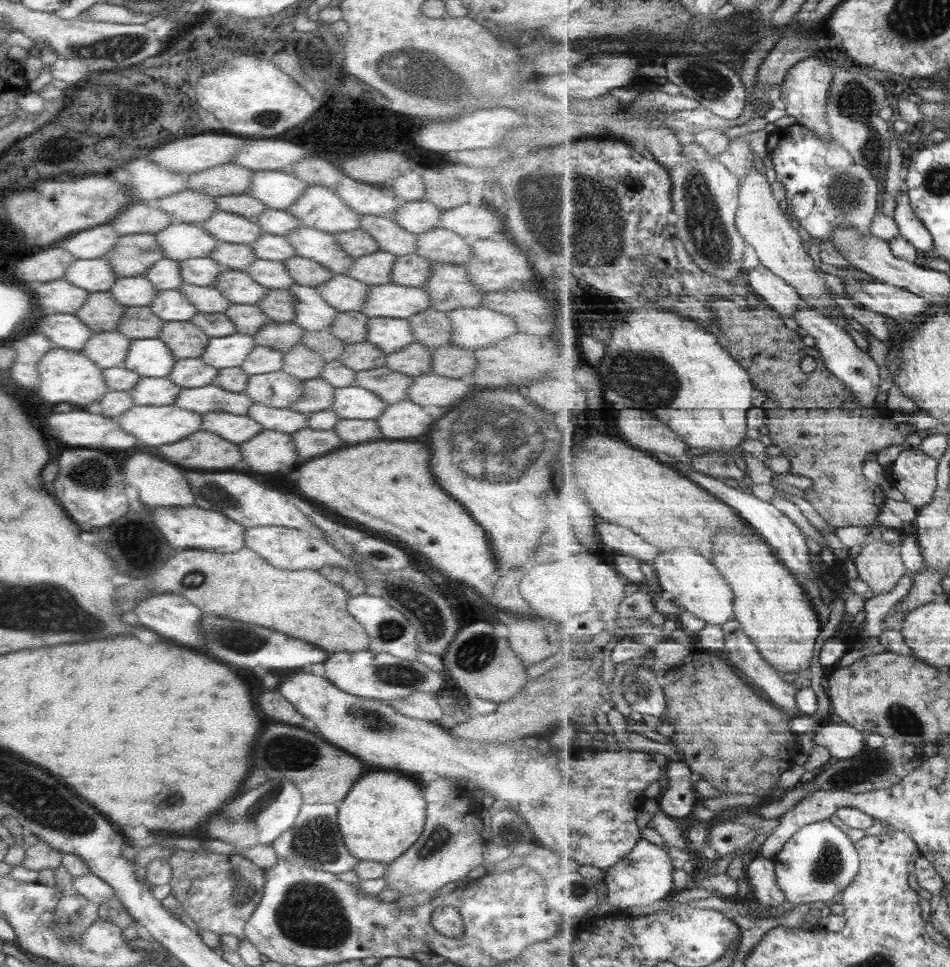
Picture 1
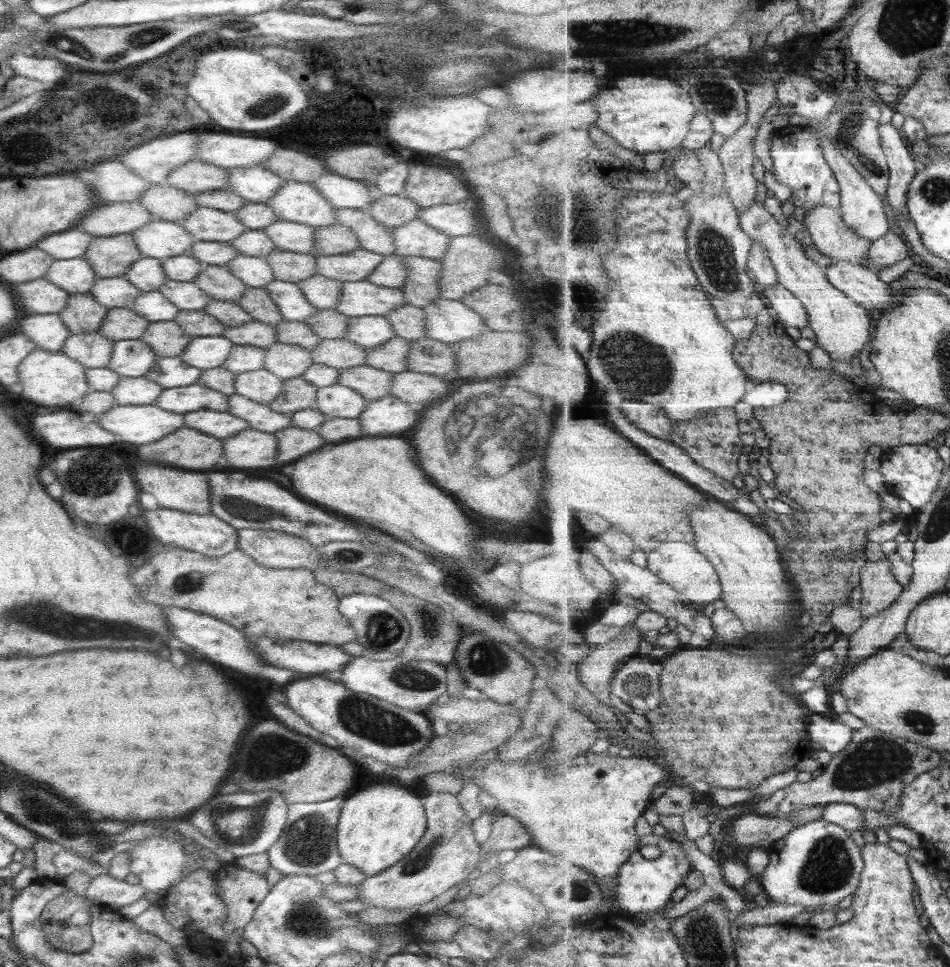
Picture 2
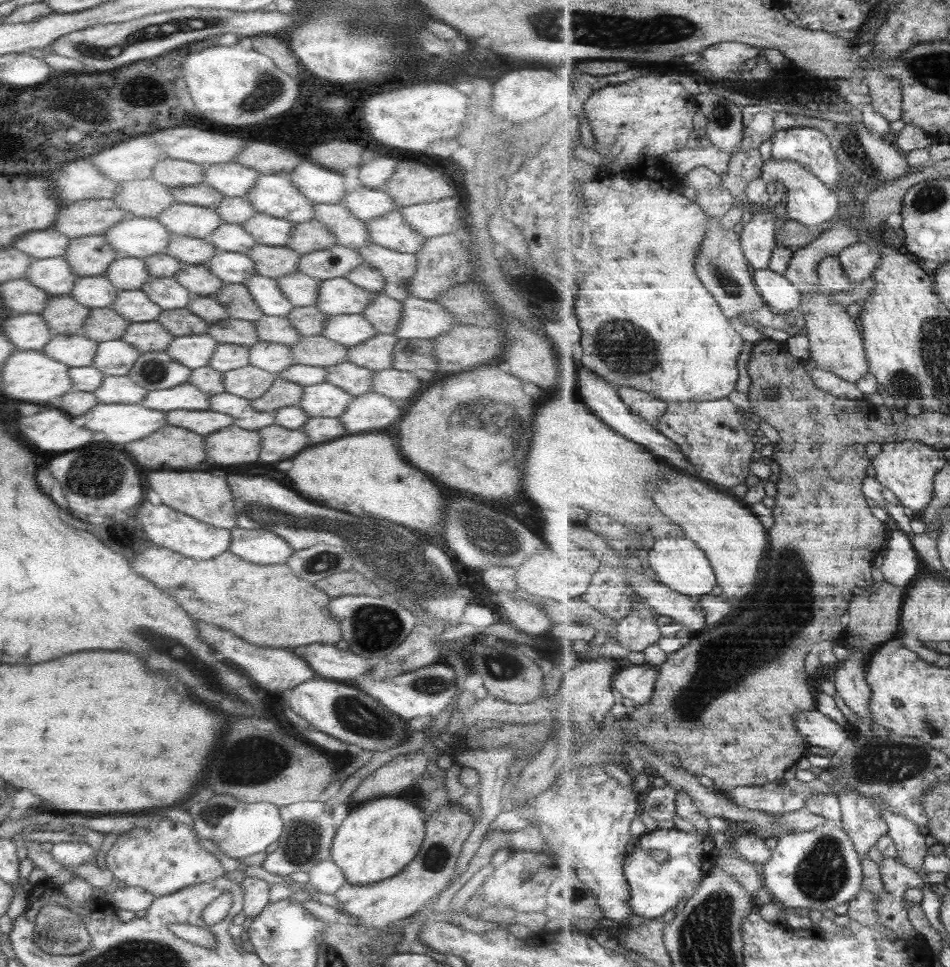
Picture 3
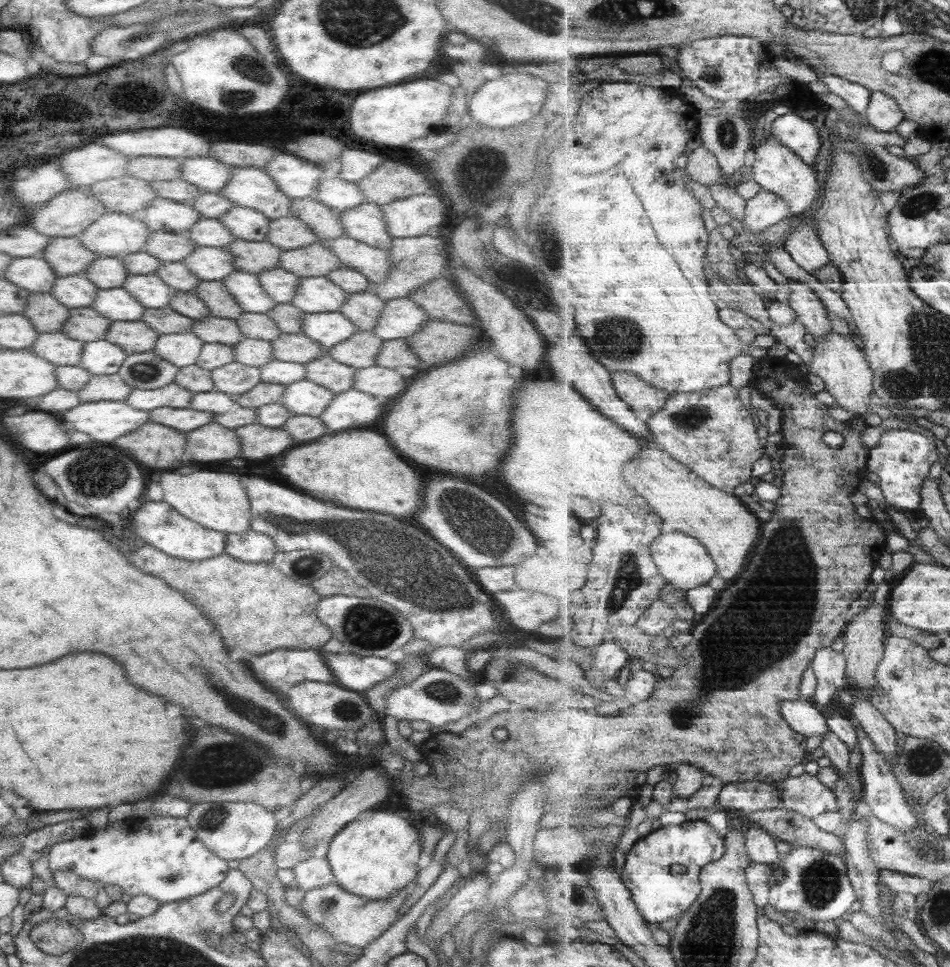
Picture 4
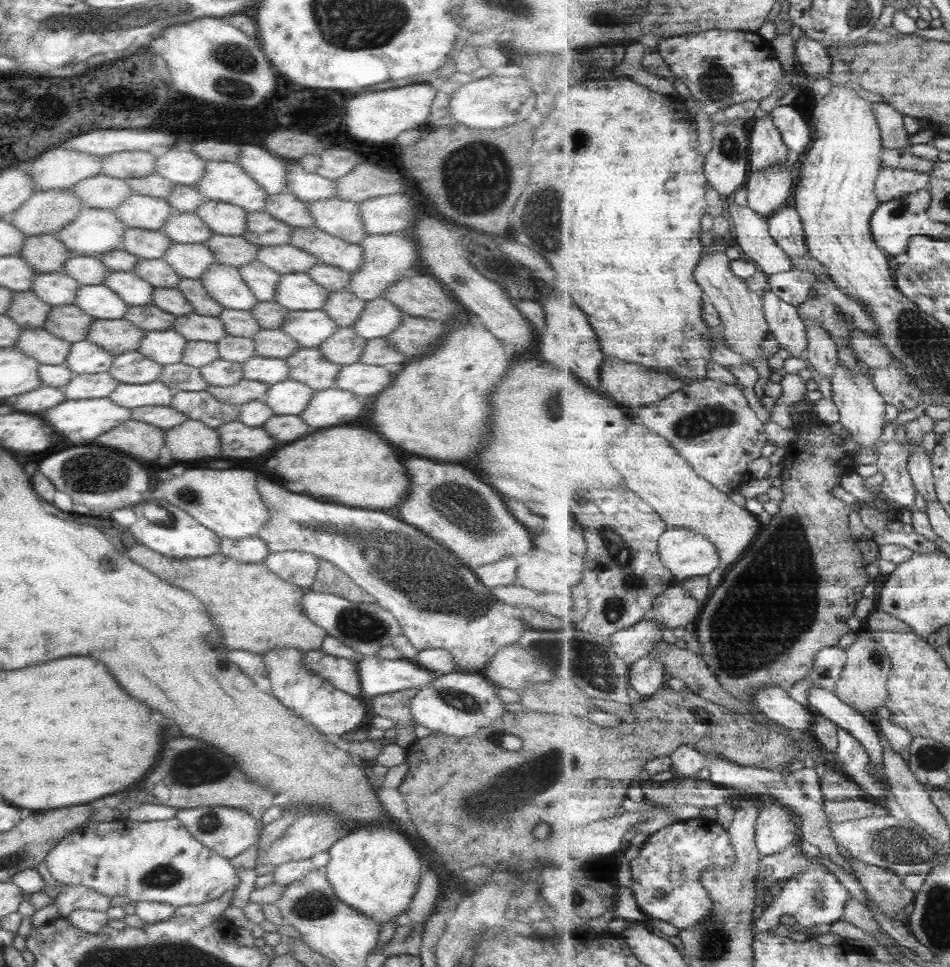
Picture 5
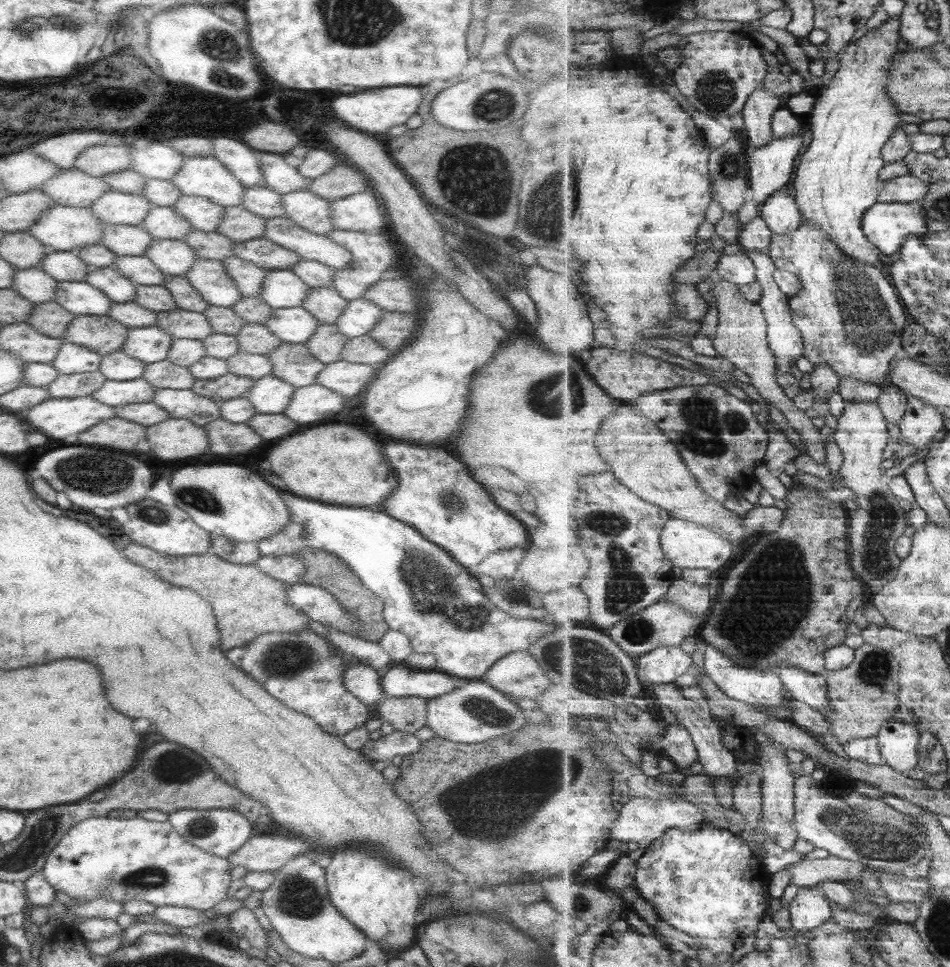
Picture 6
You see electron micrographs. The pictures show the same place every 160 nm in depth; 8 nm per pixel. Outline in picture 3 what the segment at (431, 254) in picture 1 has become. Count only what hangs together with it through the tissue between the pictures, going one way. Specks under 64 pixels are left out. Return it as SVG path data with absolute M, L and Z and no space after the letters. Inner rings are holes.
M395 207L389 210L387 214L364 224L371 244L390 249L393 252L414 255L425 240L407 226L405 219L399 213L399 209Z

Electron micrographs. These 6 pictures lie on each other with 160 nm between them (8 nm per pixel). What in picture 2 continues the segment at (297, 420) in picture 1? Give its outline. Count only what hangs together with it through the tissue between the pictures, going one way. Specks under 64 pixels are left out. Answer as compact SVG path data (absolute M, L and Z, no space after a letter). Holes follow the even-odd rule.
M233 393L226 398L226 412L247 422L250 429L267 434L290 426L290 415L277 414L267 405L257 404Z

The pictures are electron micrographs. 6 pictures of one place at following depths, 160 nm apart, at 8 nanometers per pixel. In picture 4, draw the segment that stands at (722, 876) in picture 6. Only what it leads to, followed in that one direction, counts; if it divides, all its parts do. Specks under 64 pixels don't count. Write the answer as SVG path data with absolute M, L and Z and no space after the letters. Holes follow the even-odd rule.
M686 820L681 825L667 825L639 839L625 855L622 879L630 888L634 901L642 915L653 925L666 920L680 919L702 895L702 868L721 860L726 854L725 837L719 836L713 826L704 820ZM673 866L683 866L683 870L673 870Z

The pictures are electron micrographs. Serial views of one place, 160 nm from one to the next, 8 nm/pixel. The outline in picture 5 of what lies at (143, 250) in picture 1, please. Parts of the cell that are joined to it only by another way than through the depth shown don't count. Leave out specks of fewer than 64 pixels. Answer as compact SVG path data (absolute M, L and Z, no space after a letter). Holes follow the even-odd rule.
M52 234L25 237L17 257L35 273L59 272L71 253Z

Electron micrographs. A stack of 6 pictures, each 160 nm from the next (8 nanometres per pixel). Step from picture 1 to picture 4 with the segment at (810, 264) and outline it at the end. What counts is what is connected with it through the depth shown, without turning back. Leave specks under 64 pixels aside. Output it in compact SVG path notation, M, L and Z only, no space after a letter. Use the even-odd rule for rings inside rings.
M830 330L827 336L814 344L815 353L809 372L819 376L825 389L836 399L837 405L849 412L854 412L855 420L861 422L870 412L871 394L874 393L874 370L870 368L866 353L851 335L841 335Z

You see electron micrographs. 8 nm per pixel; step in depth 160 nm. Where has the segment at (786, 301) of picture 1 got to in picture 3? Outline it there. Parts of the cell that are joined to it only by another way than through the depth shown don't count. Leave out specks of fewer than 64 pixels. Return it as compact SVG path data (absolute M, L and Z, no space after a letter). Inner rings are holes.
M768 208L768 212L756 212L754 217L741 229L741 247L749 262L755 270L769 269L769 262L771 256L777 246L777 234L775 227L777 227L778 215L782 215L779 208Z

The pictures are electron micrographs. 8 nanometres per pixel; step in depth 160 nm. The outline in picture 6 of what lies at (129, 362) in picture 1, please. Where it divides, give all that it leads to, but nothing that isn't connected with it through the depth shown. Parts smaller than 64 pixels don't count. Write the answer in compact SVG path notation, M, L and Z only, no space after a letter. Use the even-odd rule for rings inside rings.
M62 342L51 362L57 375L73 375L98 371L101 356L75 344Z

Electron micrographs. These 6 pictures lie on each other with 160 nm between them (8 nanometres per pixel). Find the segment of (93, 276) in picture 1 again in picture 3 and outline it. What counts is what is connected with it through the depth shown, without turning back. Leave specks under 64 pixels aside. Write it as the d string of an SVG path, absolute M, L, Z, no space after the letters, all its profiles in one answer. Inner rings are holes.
M62 257L31 259L24 279L50 297L68 295L77 278Z

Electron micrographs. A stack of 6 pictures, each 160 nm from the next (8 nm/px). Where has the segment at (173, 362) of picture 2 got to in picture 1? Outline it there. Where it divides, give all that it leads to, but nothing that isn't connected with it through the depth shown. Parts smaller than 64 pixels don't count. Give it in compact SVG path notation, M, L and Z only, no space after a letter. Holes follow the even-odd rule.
M198 358L175 359L173 368L167 374L175 386L182 388L199 388L206 384L211 384L217 370L206 366Z

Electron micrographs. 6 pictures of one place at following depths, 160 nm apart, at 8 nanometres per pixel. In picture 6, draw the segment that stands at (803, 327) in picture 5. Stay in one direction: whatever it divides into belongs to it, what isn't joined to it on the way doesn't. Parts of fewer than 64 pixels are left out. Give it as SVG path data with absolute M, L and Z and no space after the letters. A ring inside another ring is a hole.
M751 250L748 256L753 260L755 267L757 267L757 281L762 287L762 300L758 303L763 308L767 322L768 322L768 340L769 346L775 357L777 357L777 369L782 372L789 372L795 367L798 357L803 357L805 354L804 340L801 331L795 326L793 320L793 313L790 307L790 298L781 291L781 288L774 280L774 270L777 269L772 257L763 252L755 252Z

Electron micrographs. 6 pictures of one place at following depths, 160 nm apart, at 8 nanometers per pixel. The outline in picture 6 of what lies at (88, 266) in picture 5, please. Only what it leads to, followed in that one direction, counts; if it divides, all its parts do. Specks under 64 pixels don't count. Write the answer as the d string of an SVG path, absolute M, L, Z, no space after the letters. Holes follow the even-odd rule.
M70 251L45 254L39 262L39 268L59 282L81 282L90 270L77 255Z

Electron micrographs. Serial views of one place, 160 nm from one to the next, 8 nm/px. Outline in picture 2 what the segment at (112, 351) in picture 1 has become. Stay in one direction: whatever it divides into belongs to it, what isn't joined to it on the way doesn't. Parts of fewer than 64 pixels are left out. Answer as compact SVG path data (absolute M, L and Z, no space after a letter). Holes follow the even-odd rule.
M96 331L69 335L58 350L63 356L87 368L105 368L111 356L112 340L103 338Z

